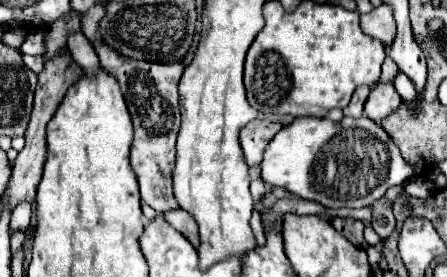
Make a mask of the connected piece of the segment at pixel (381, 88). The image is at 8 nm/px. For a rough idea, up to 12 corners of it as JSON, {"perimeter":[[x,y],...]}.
{"perimeter":[[377,82],[365,114],[381,122],[401,104],[393,82]]}

